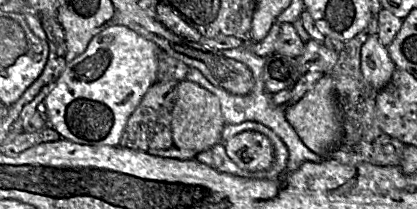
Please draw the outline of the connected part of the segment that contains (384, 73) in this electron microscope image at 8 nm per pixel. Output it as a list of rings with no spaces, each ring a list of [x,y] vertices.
[[[370,36],[360,50],[360,69],[365,79],[377,90],[384,88],[396,69],[387,47],[378,36]]]

